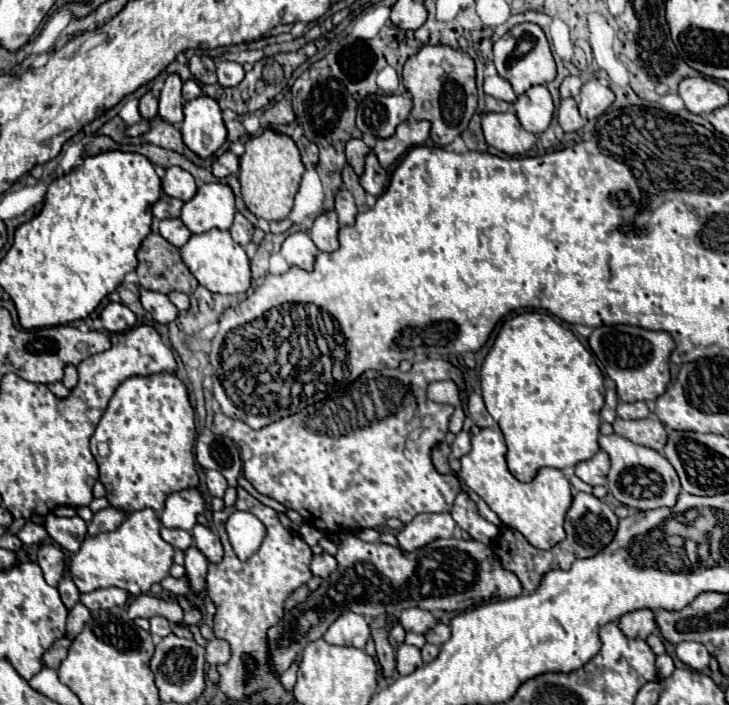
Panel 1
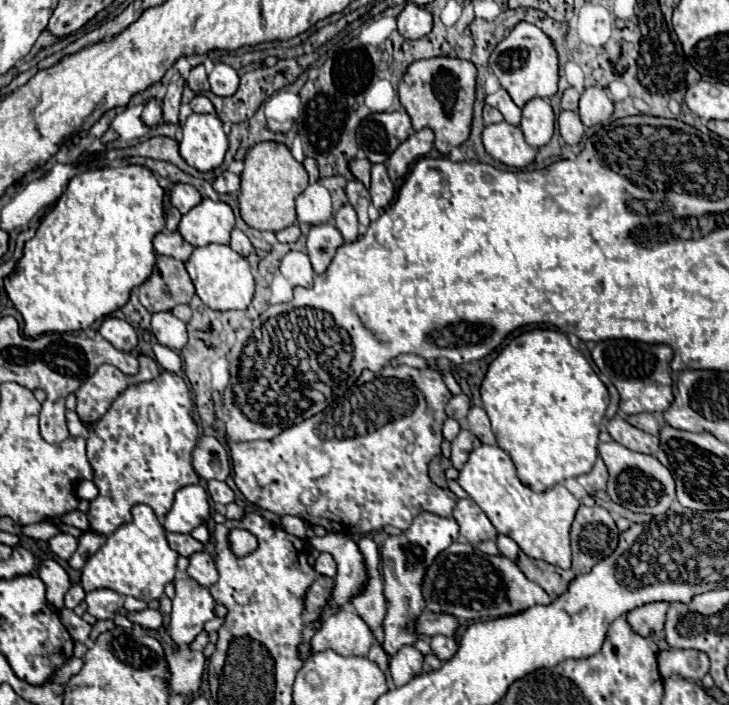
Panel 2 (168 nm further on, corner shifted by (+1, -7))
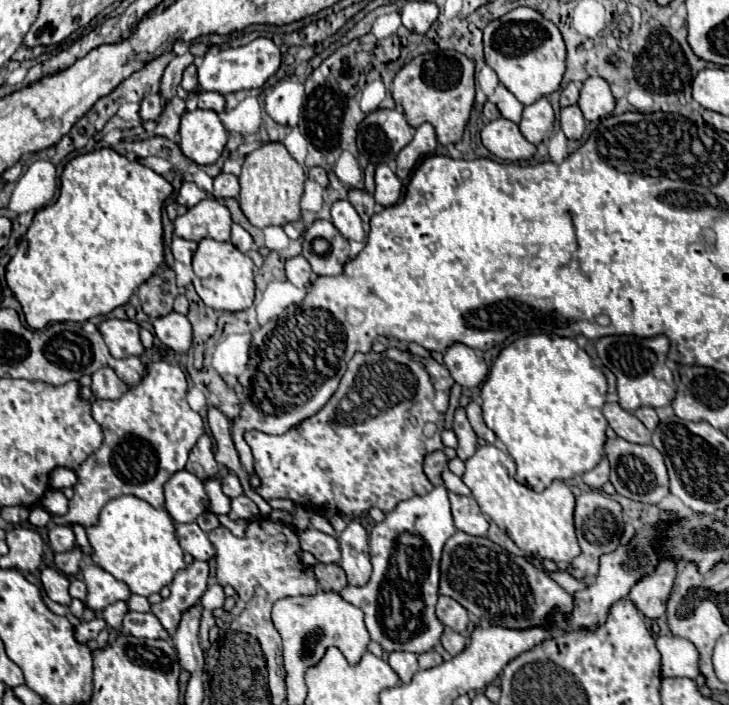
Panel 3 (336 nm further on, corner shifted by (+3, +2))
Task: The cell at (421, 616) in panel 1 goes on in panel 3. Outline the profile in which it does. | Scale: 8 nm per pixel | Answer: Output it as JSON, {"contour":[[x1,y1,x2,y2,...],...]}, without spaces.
{"contour":[[438,597,436,617,440,619,440,623,444,627,454,629,458,633,464,633,468,627,468,611,460,603,456,603,454,599,448,599,448,597]]}

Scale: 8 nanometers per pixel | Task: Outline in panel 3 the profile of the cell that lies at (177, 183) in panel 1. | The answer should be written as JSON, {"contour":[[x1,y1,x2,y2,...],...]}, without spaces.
{"contour":[[184,181,178,193,178,203,182,207,194,207,196,203,200,203,202,199,206,199,206,191,202,191,194,181]]}

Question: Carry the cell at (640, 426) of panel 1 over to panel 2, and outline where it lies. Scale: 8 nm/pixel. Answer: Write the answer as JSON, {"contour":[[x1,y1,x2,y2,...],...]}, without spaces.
{"contour":[[616,414,614,418,606,420,606,430,618,444,626,446,628,450,652,454,652,456,656,456,658,452,658,438,640,428,634,428,624,420,622,414]]}

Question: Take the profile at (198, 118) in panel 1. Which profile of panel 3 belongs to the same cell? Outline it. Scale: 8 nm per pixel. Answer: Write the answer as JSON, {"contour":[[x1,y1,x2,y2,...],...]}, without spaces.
{"contour":[[208,109,186,111,180,123,180,149,198,165,212,165,222,155,228,133,218,115]]}

